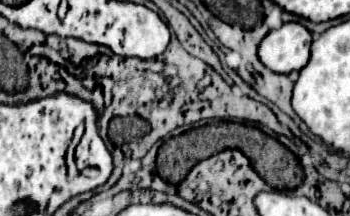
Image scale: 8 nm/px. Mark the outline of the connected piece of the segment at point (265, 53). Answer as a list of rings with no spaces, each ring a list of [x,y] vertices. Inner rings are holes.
[[[287,22],[261,40],[259,60],[273,72],[289,74],[307,64],[309,44],[311,32],[297,22]]]

